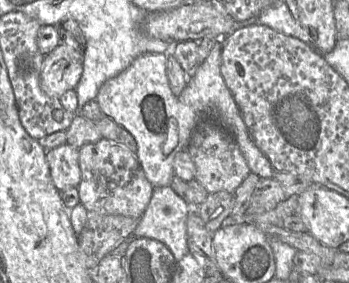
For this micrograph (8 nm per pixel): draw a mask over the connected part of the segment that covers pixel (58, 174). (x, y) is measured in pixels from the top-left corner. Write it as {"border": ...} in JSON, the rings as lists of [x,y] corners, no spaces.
{"border":[[[69,144],[48,150],[46,159],[52,181],[61,193],[68,188],[79,186],[81,169],[79,166],[79,148]]]}

